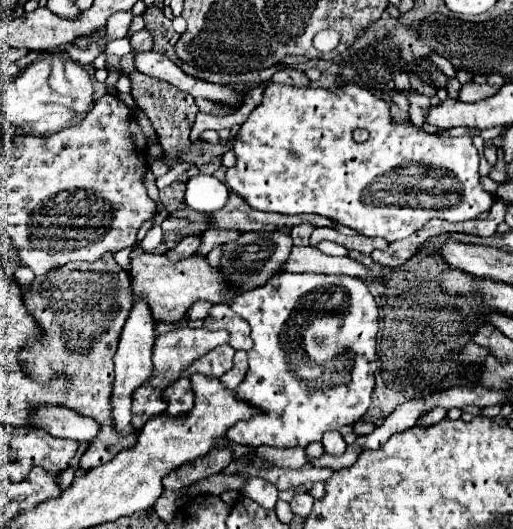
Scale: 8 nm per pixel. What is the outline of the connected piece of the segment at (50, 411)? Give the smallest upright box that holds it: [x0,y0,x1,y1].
[30,406,100,442]

